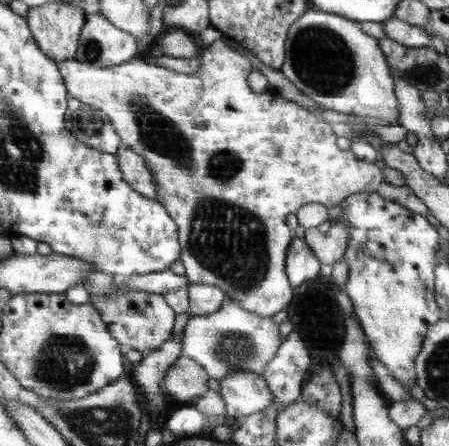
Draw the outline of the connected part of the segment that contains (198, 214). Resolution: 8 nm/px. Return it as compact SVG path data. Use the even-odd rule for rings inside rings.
M212 41L206 48L201 50L197 59L200 61L199 69L195 73L184 73L161 67L157 64L149 64L139 57L131 61L113 67L95 67L91 64L77 59L66 59L59 63L61 73L64 75L68 87L68 97L74 97L82 104L89 104L97 110L103 110L115 127L124 147L135 151L146 161L148 168L153 175L153 183L157 187L157 199L168 208L168 212L177 222L178 239L180 244L180 260L184 267L184 276L188 283L202 283L205 285L216 285L226 295L227 299L234 299L242 308L257 314L258 316L269 317L281 311L283 307L293 299L293 288L289 285L288 276L285 272L285 259L287 258L288 247L291 245L294 232L284 222L287 215L294 214L305 204L318 204L325 208L337 206L344 202L351 195L359 193L375 193L385 200L400 204L417 215L428 215L428 207L417 199L405 185L395 186L385 183L380 163L367 163L357 159L351 151L341 151L335 145L335 137L329 129L330 125L323 123L321 118L313 117L303 107L295 105L293 101L287 101L273 93L273 88L268 86L264 93L255 94L247 83L247 76L253 69L249 60L238 52L229 48L225 42Z

